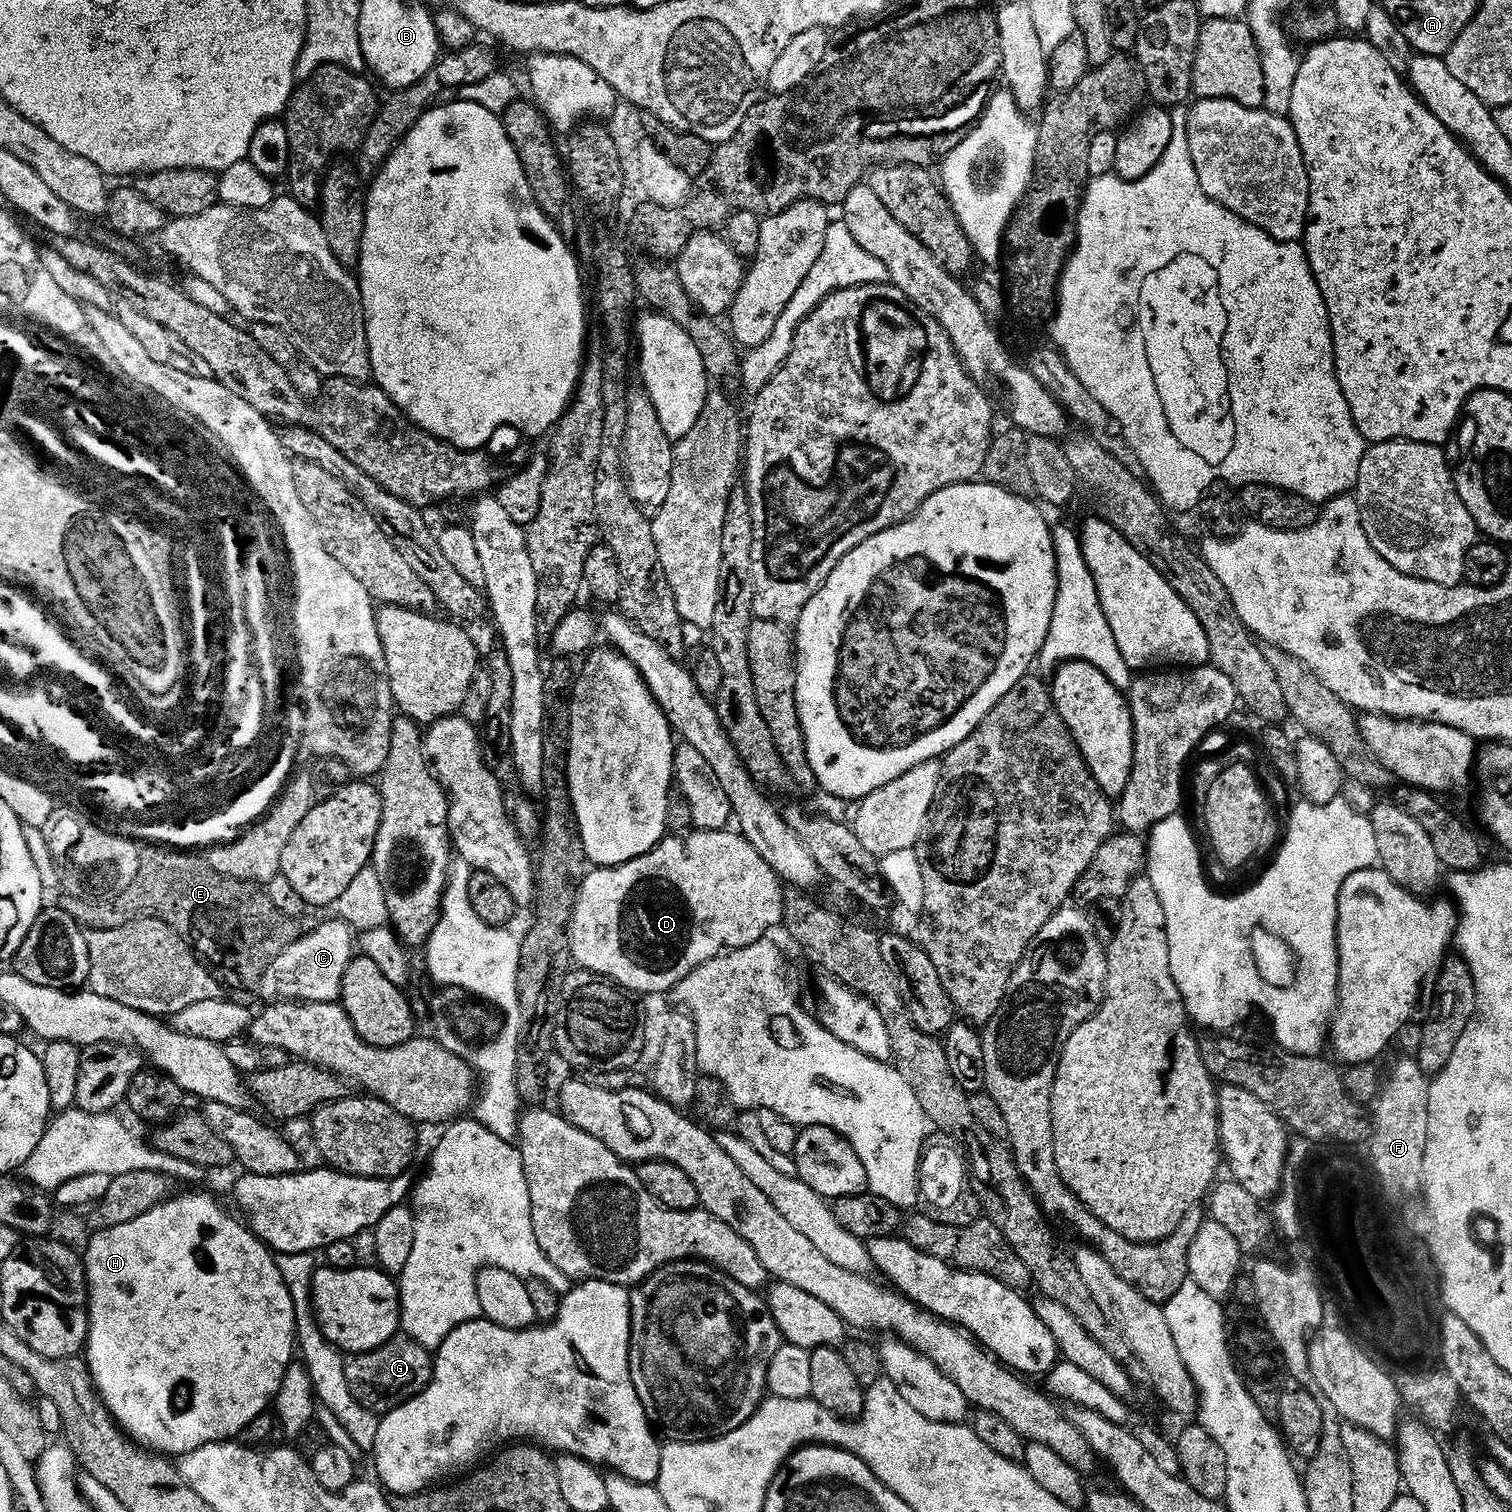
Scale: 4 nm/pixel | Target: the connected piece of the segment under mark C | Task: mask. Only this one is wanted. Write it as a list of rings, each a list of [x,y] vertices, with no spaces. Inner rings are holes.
[[[347,919],[328,920],[313,932],[299,937],[292,947],[276,961],[276,988],[283,999],[301,1004],[335,1004],[344,995],[344,979],[354,959],[358,936]]]

